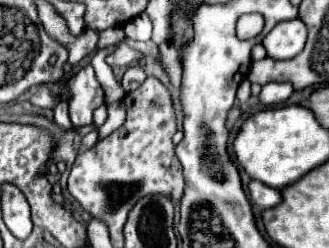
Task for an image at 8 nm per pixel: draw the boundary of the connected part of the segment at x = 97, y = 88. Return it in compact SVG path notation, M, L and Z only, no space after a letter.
M81 67L69 79L63 79L69 91L69 117L75 127L91 125L93 111L103 103L103 89L95 79L93 67Z

